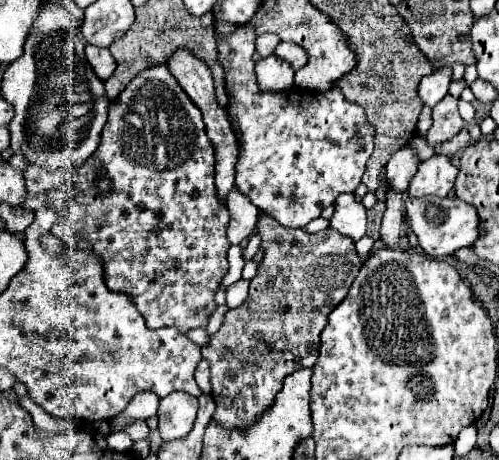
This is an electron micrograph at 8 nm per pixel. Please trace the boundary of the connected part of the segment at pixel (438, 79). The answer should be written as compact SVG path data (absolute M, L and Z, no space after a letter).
M449 66L435 70L435 74L429 74L419 84L419 98L423 98L425 106L435 106L447 92L451 84L453 70Z

